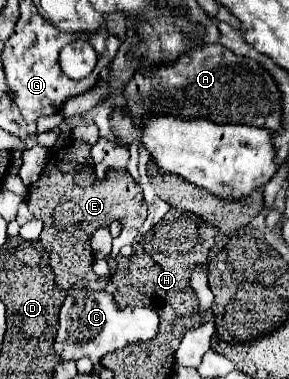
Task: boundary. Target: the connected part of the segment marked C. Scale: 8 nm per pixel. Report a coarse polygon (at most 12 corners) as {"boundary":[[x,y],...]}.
{"boundary":[[73,287],[55,351],[89,357],[157,335],[159,315]]}

